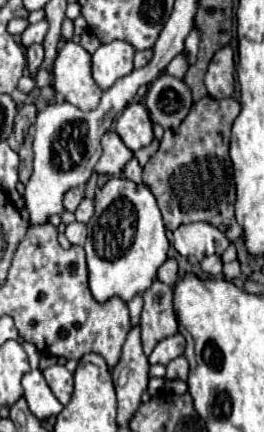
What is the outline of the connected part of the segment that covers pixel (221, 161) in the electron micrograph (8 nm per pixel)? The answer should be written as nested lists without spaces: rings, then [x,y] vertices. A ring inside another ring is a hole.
[[[204,96],[192,104],[178,128],[164,132],[158,152],[144,166],[144,184],[152,188],[168,230],[190,222],[208,222],[230,240],[242,236],[242,228],[234,218],[236,188],[228,156],[230,128],[238,112],[240,104],[234,98],[214,100]]]

